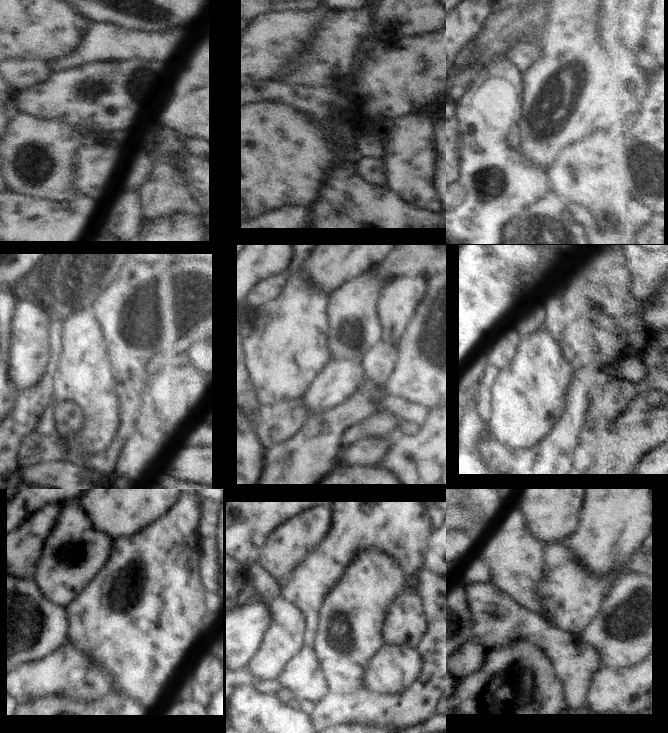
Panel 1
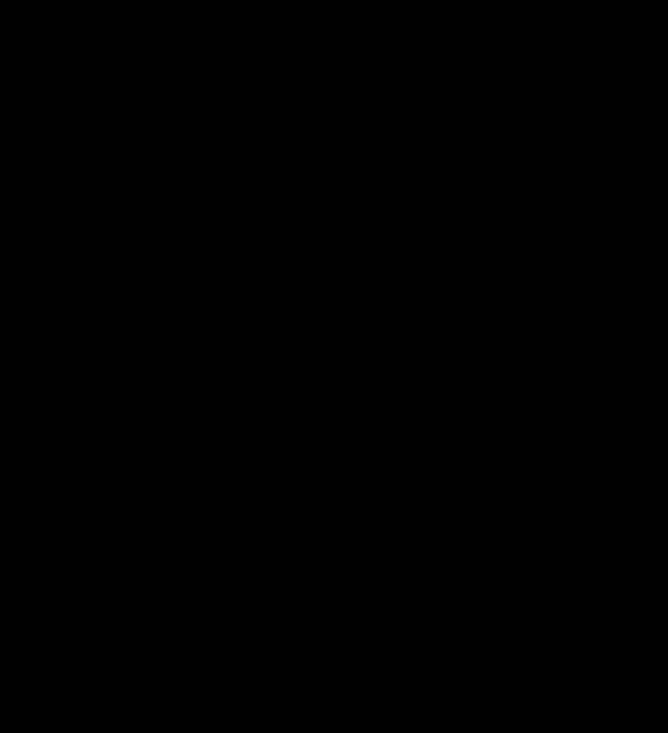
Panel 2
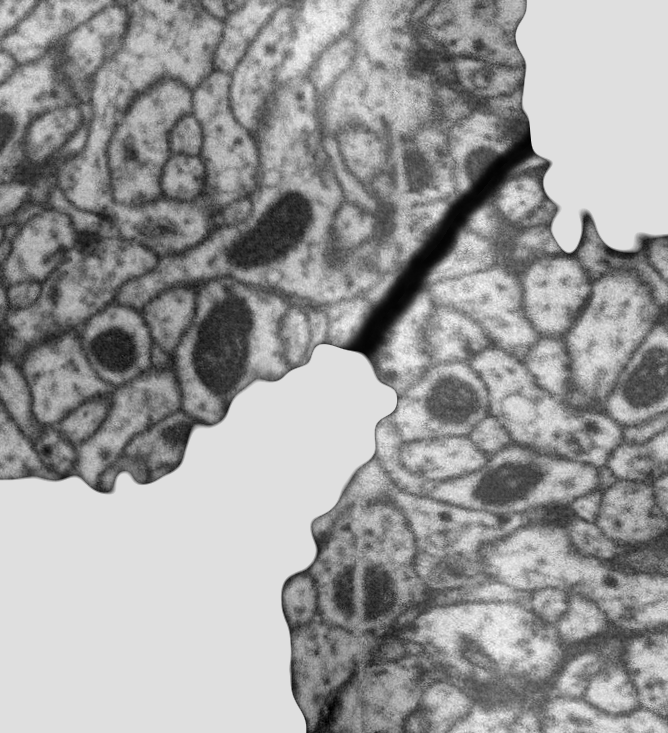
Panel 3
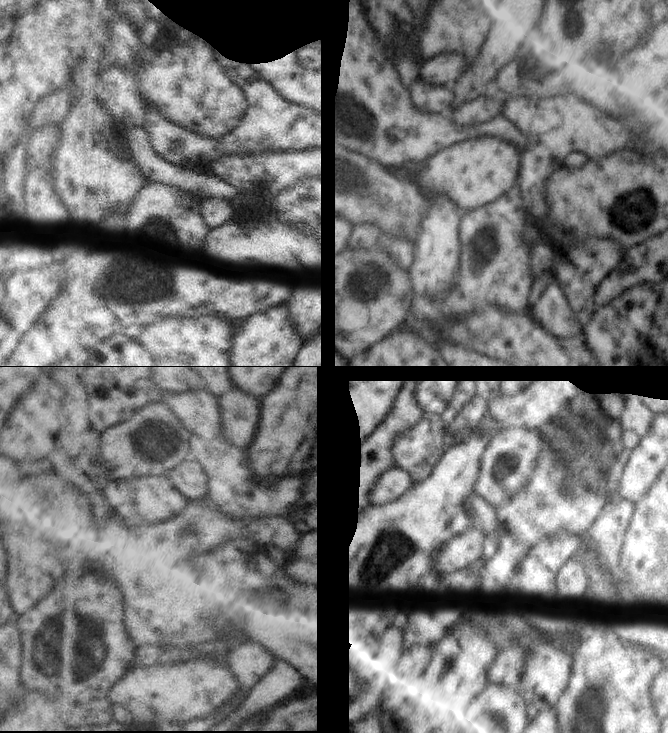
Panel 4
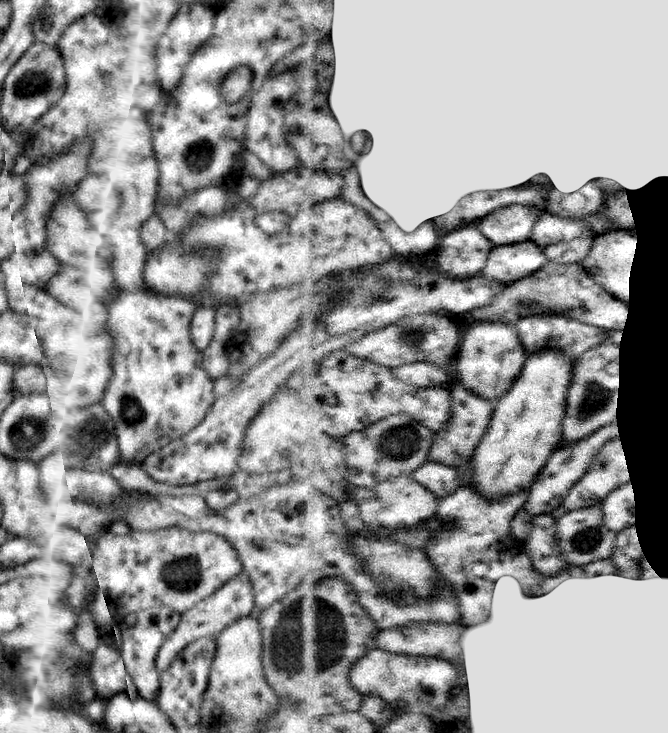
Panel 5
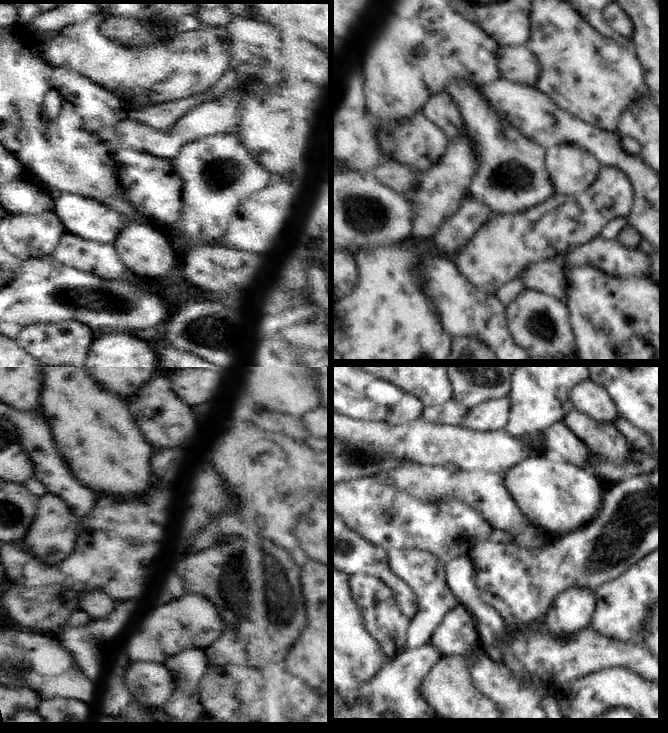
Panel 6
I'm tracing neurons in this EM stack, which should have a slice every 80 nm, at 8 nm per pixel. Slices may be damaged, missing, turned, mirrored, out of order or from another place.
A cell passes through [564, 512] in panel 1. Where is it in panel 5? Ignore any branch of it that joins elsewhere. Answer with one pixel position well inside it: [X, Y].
[493, 357]

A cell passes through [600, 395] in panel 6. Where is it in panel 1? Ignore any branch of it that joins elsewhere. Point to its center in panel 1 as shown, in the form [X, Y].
[341, 377]

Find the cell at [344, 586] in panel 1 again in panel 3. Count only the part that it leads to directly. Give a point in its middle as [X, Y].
[139, 147]

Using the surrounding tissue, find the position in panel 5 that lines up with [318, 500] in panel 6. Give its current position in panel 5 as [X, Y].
[244, 556]

